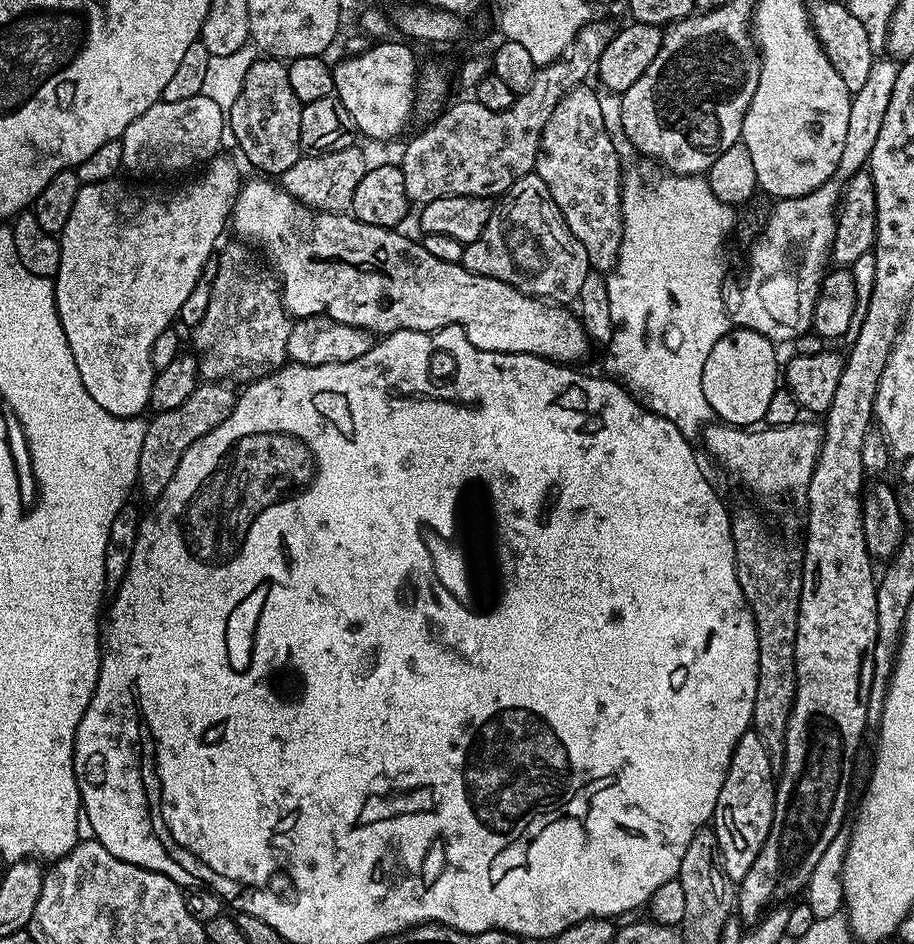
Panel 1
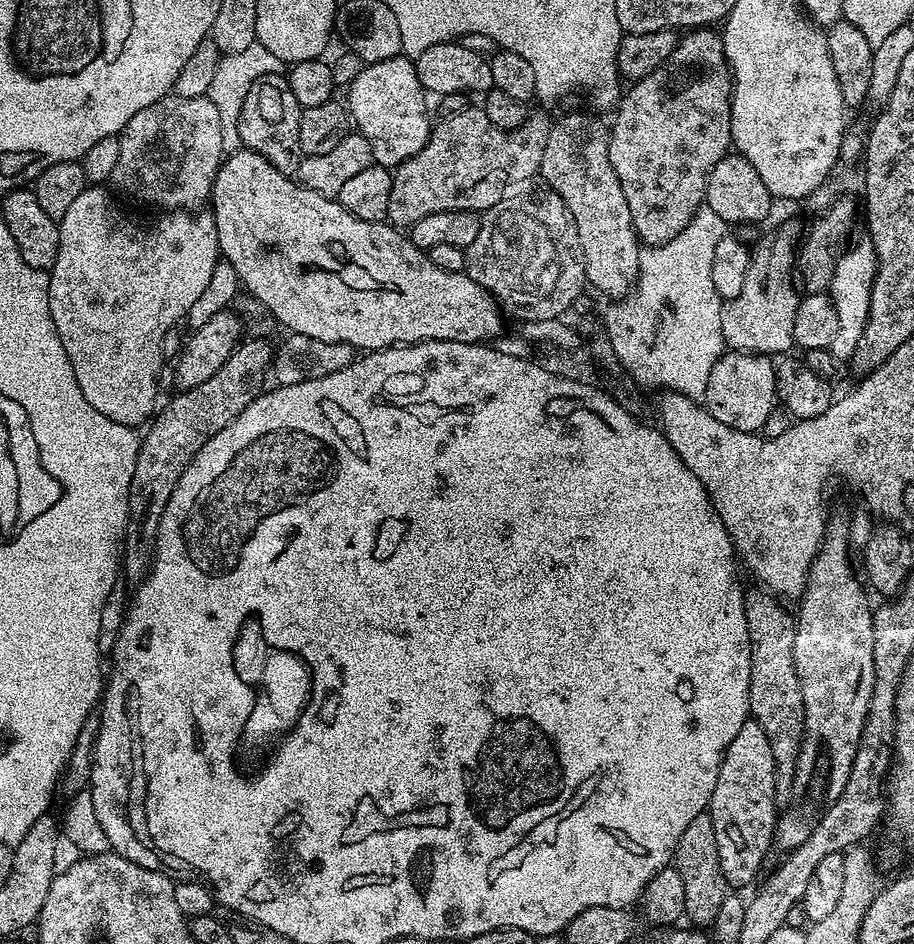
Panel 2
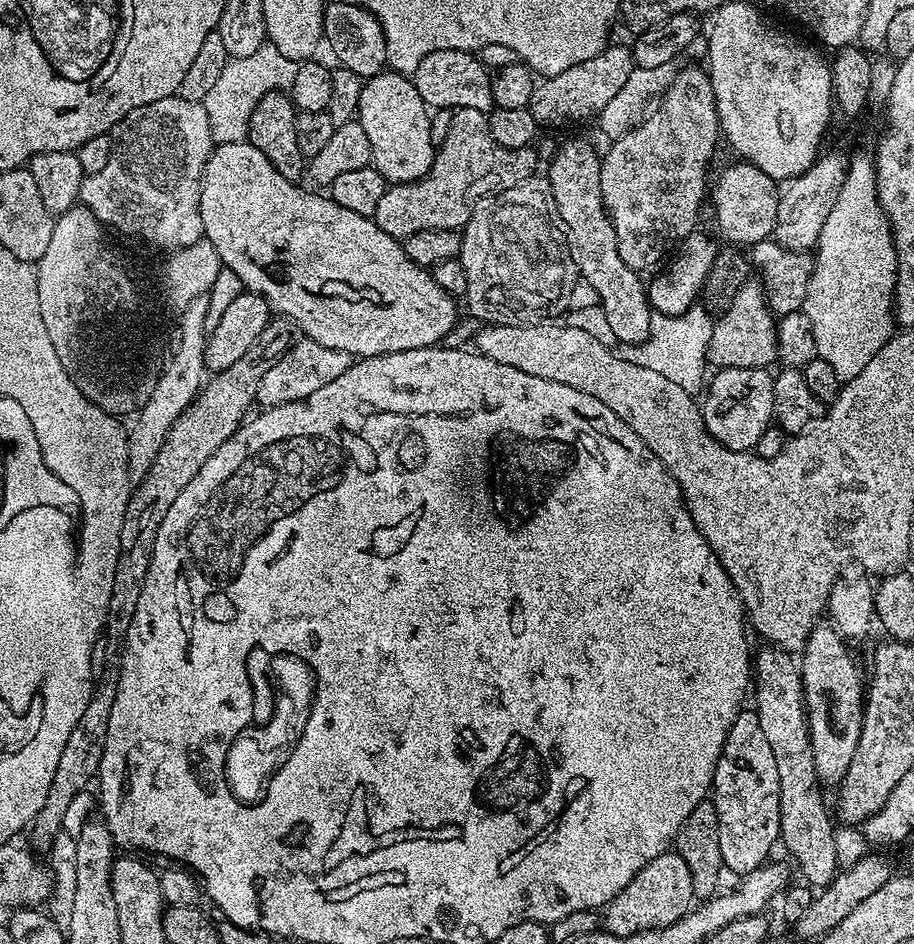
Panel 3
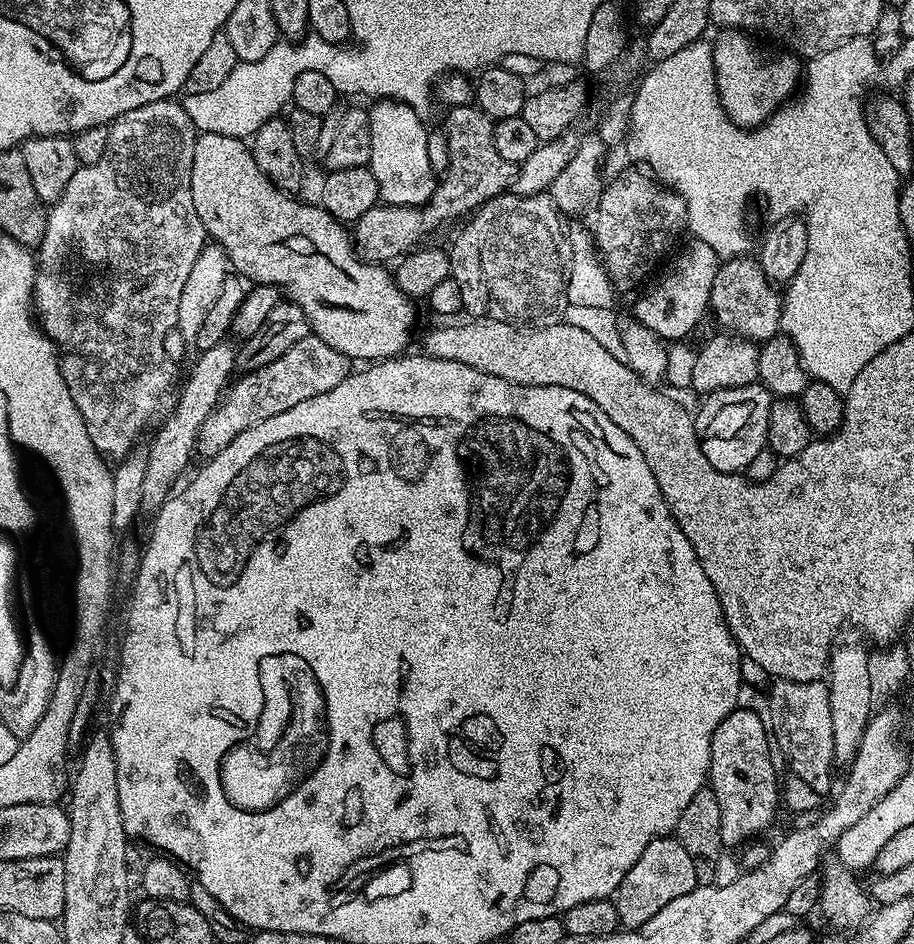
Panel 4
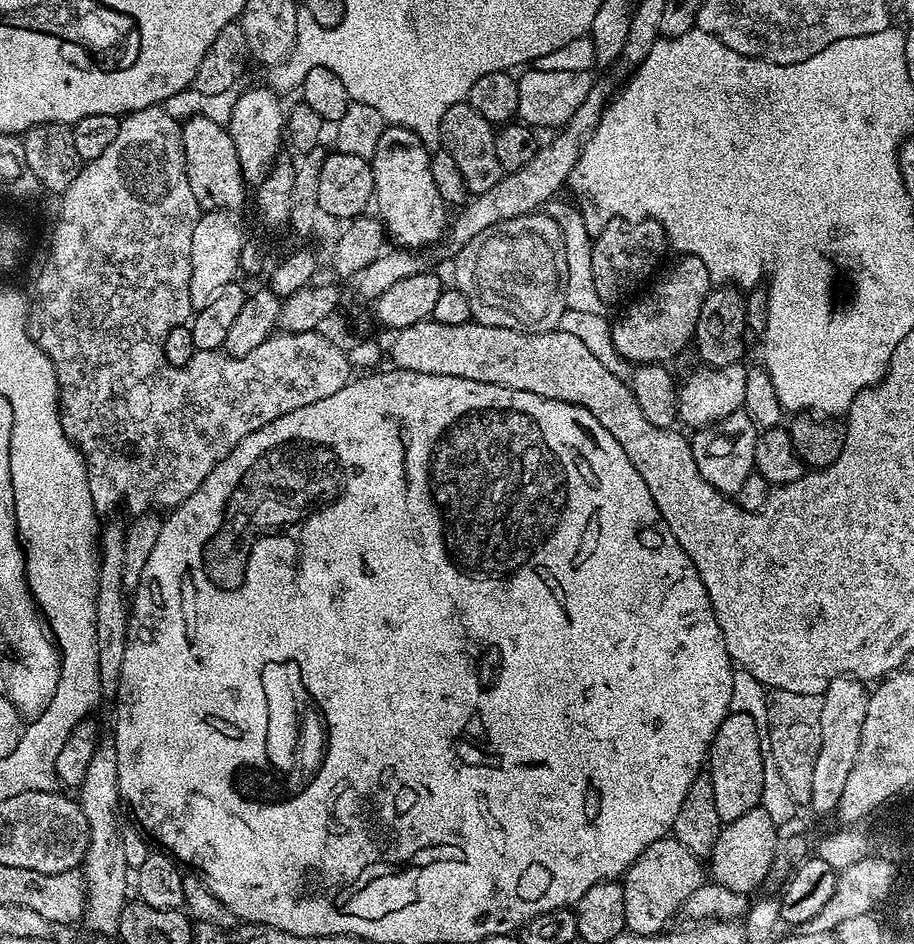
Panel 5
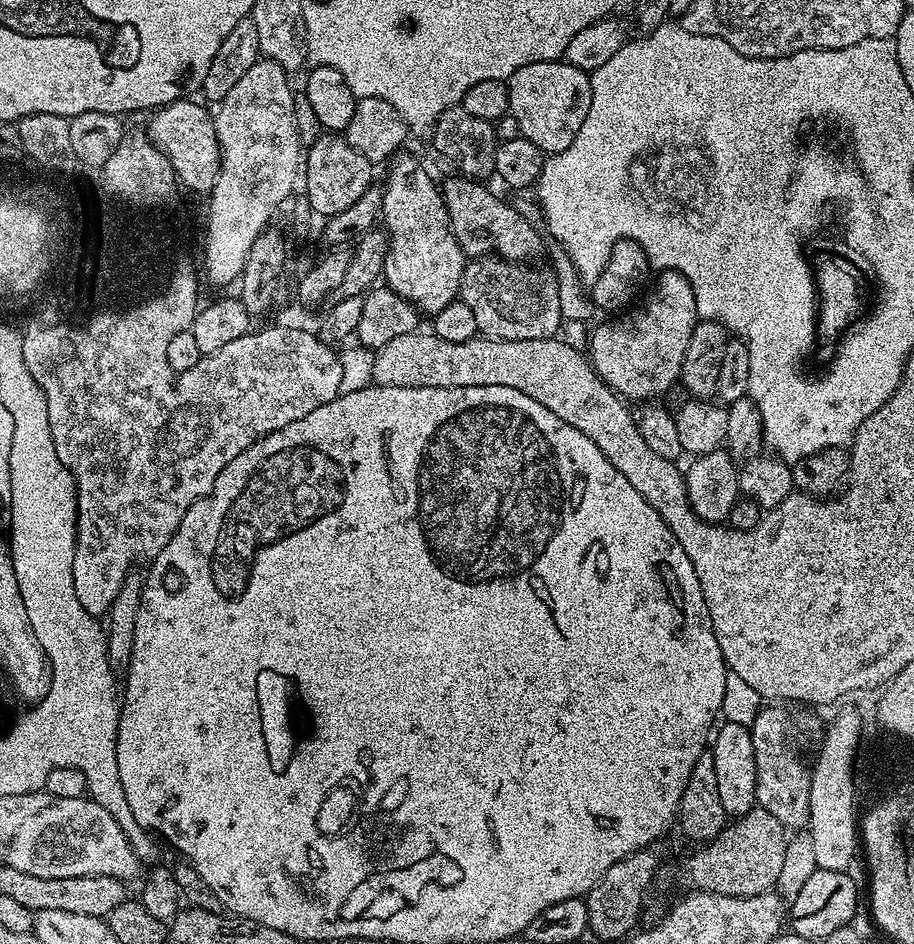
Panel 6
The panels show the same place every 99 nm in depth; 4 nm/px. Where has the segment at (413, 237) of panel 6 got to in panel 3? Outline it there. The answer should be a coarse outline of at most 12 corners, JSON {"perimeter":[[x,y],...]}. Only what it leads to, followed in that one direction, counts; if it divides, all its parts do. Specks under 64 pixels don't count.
{"perimeter":[[403,72],[363,81],[358,119],[389,184],[430,170],[430,108]]}

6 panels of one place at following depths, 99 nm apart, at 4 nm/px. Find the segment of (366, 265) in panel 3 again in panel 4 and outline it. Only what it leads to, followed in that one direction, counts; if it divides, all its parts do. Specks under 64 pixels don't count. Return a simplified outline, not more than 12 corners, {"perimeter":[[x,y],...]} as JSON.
{"perimeter":[[201,132],[191,189],[245,281],[349,361],[401,355],[413,297],[343,223]]}

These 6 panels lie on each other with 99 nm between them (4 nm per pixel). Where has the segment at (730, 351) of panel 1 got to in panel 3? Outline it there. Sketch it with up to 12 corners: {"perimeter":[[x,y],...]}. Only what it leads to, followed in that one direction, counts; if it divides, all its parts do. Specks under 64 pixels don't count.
{"perimeter":[[722,368],[707,381],[704,428],[735,452],[773,423],[773,373]]}

